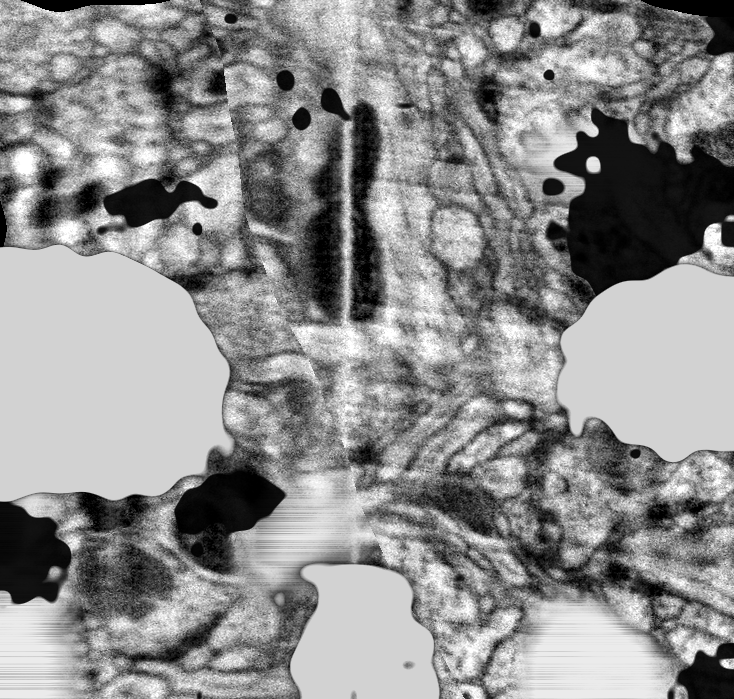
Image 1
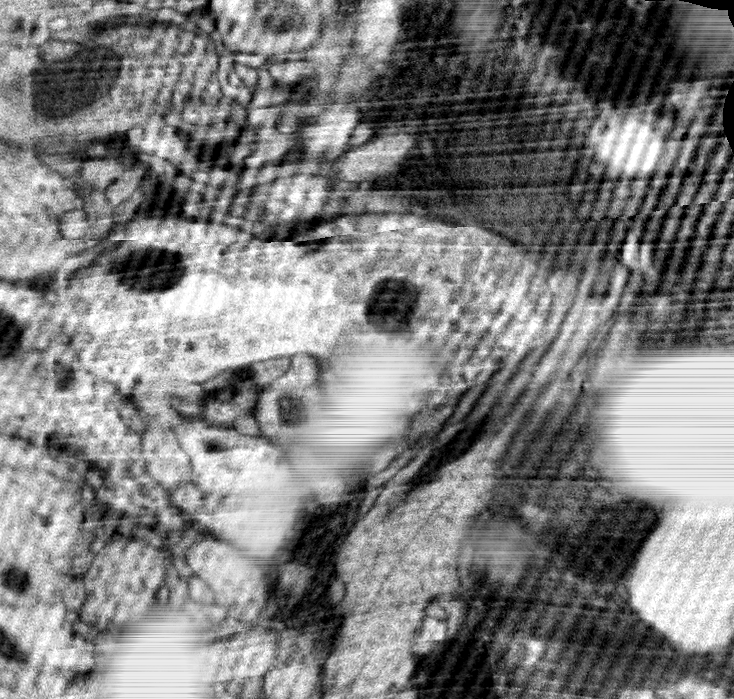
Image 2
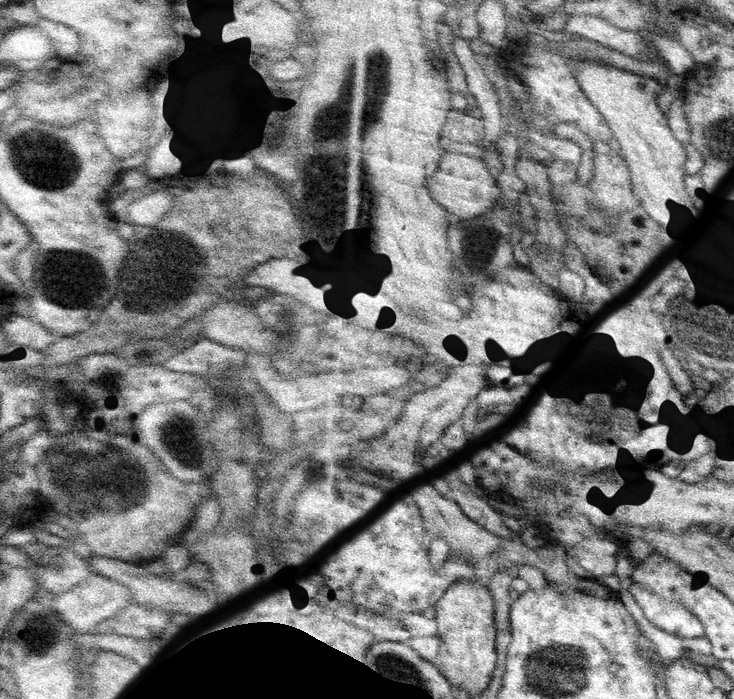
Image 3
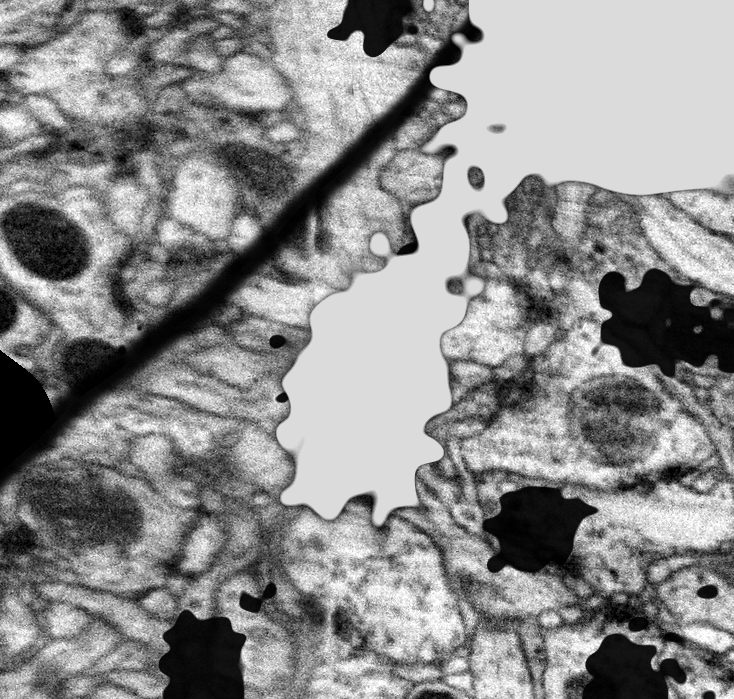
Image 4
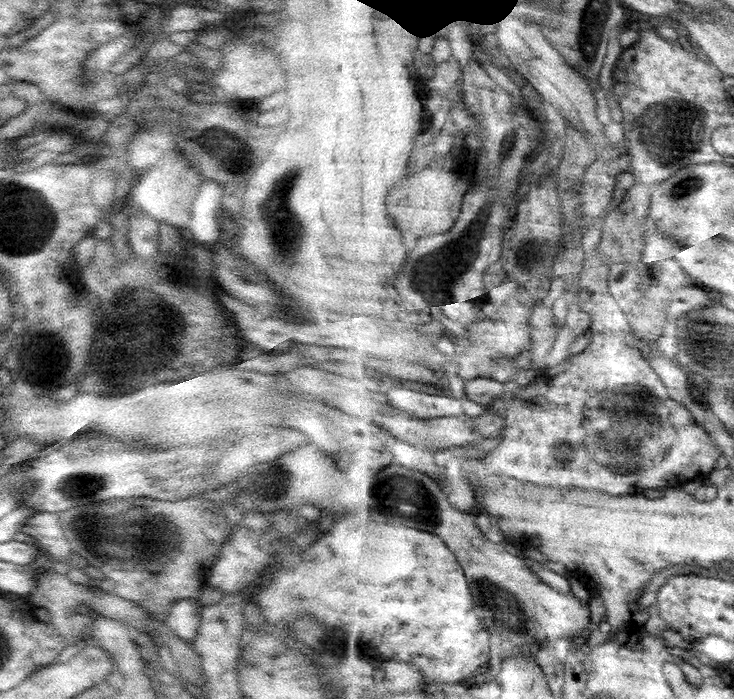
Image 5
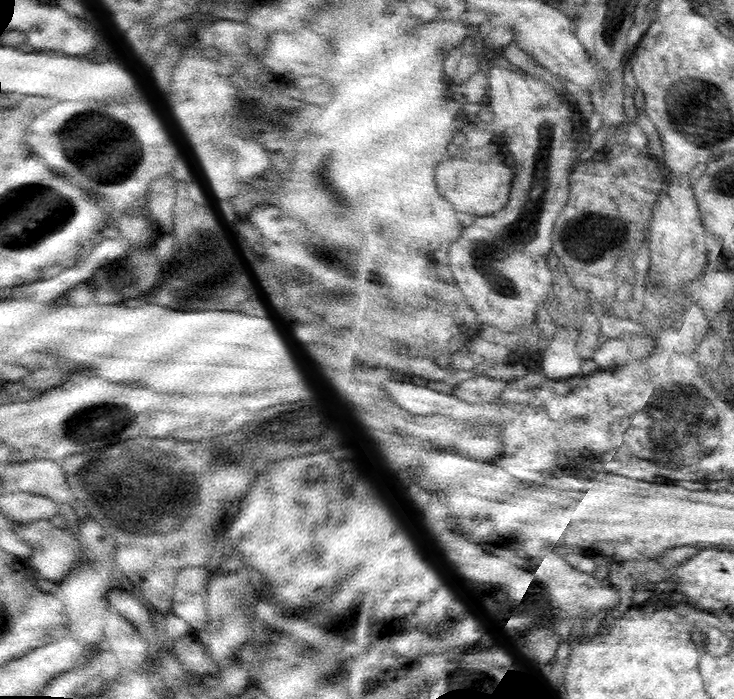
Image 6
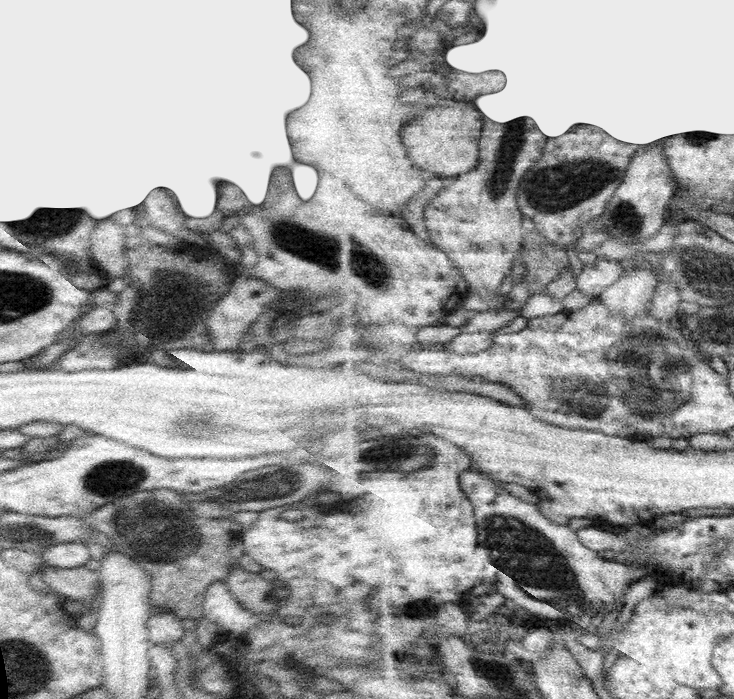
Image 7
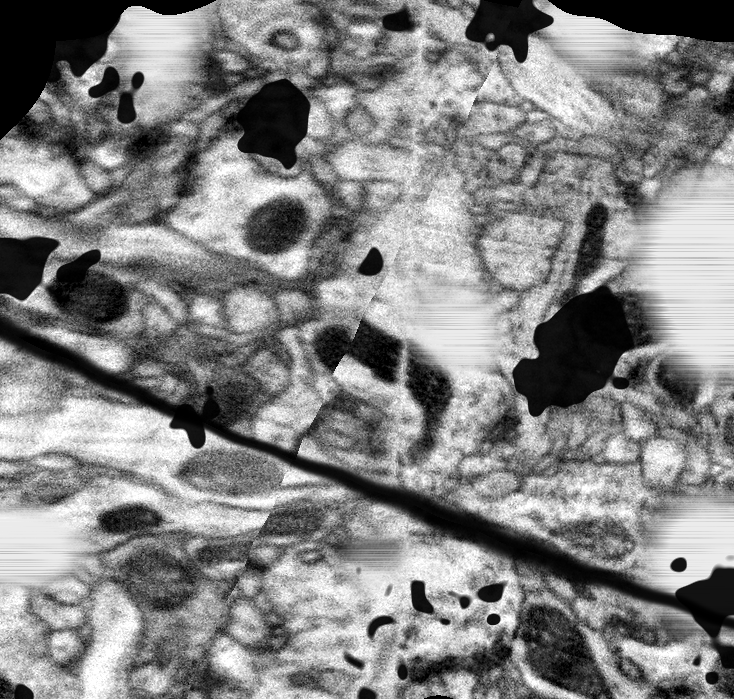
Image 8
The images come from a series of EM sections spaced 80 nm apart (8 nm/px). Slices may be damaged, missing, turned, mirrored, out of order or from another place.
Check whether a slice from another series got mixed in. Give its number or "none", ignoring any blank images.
2

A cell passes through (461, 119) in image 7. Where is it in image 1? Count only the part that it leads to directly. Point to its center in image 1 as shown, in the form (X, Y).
(459, 240)

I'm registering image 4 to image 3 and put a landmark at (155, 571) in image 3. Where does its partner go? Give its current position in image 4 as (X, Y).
(156, 603)

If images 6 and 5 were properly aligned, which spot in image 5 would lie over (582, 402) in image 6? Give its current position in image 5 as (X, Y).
(557, 390)

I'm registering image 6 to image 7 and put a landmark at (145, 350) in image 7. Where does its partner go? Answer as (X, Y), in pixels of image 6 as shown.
(158, 287)

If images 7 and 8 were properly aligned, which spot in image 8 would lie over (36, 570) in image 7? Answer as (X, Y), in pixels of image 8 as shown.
(28, 602)

